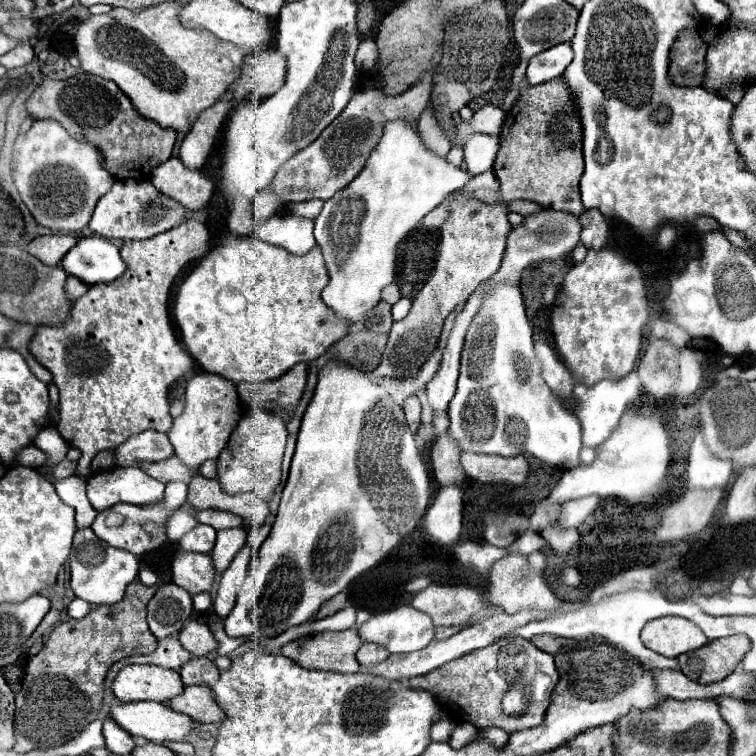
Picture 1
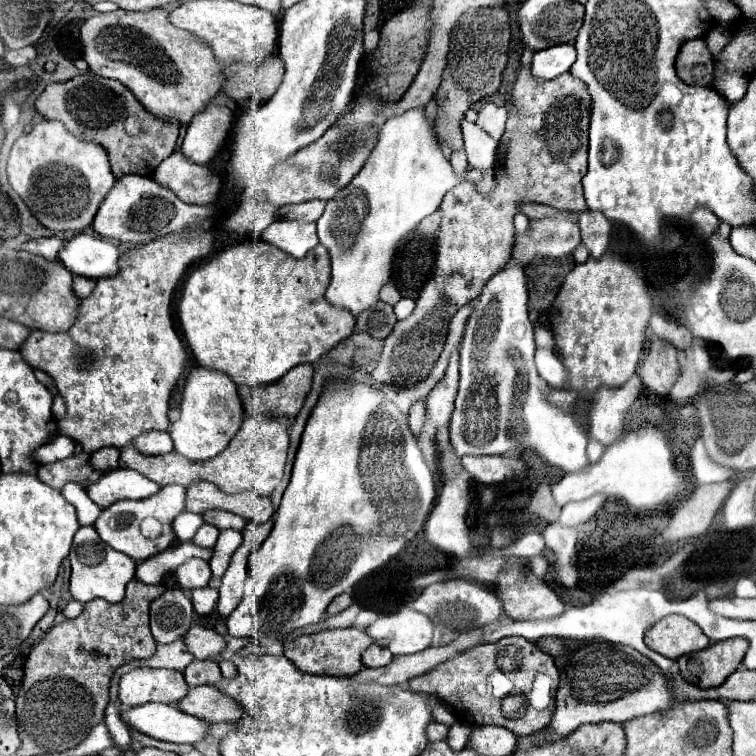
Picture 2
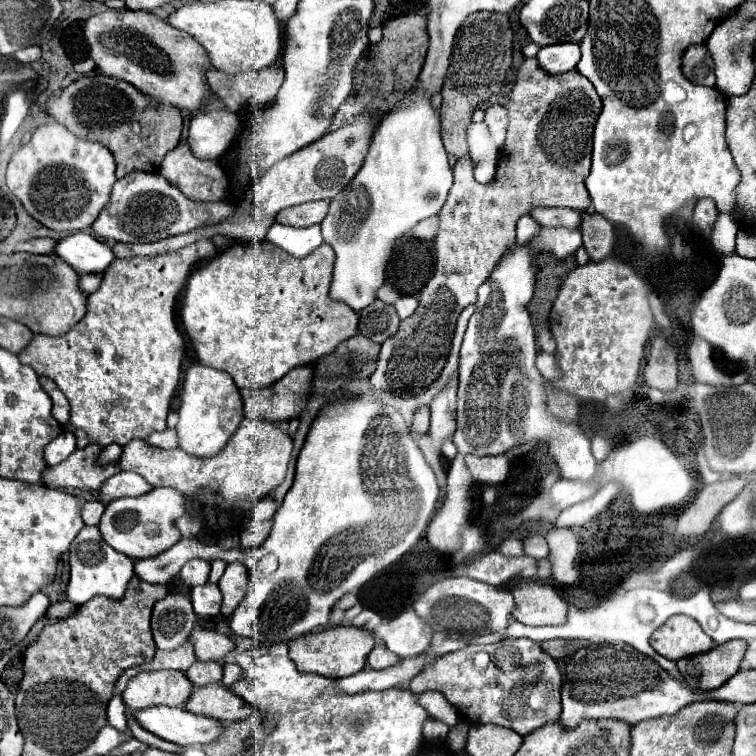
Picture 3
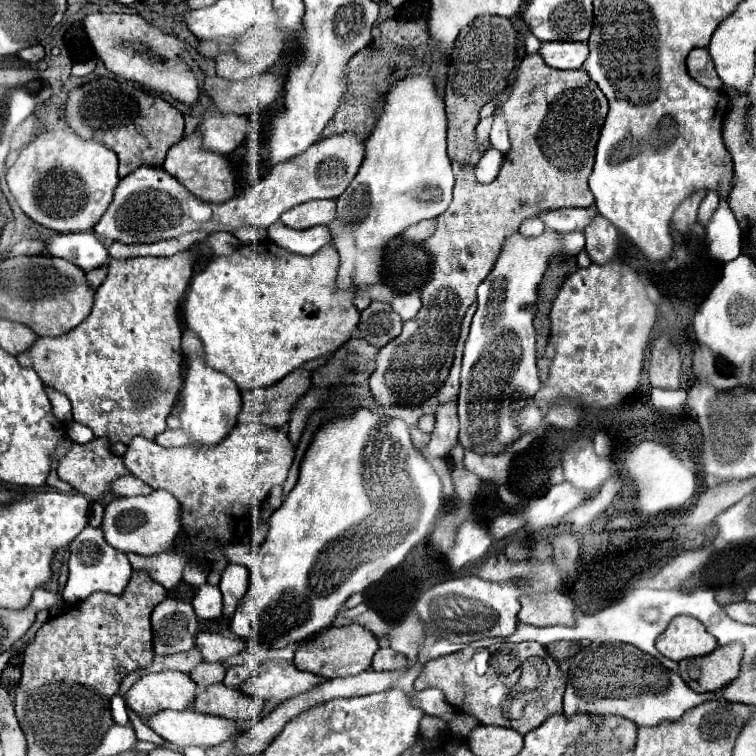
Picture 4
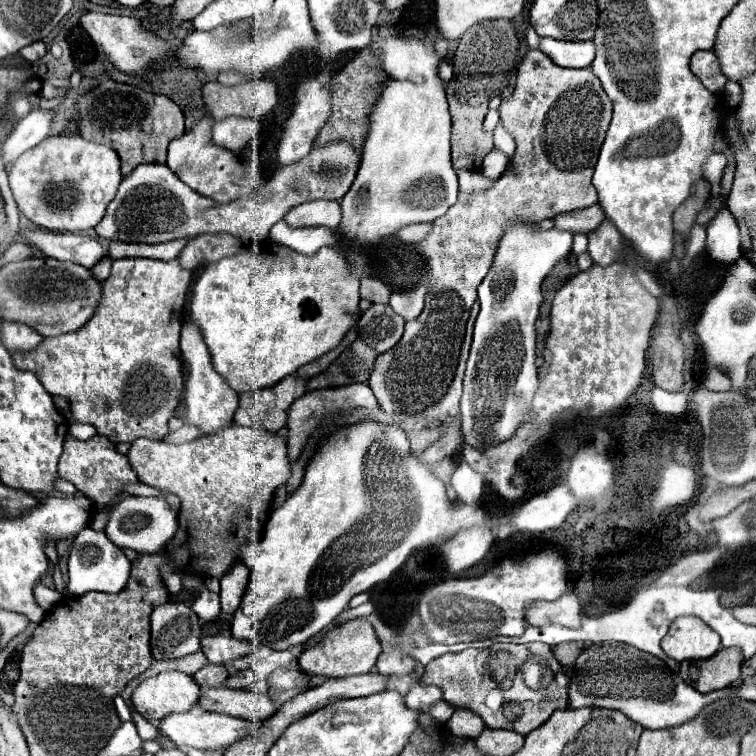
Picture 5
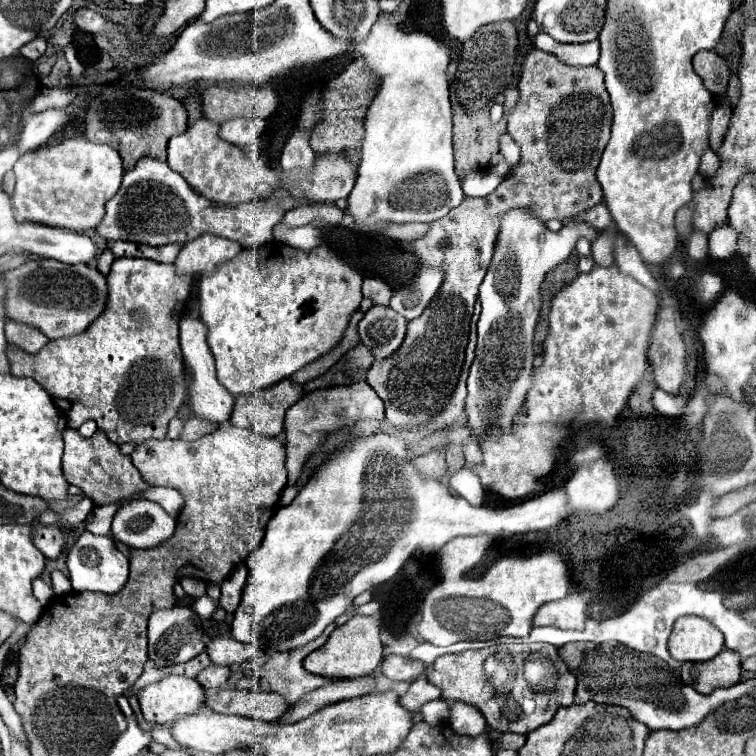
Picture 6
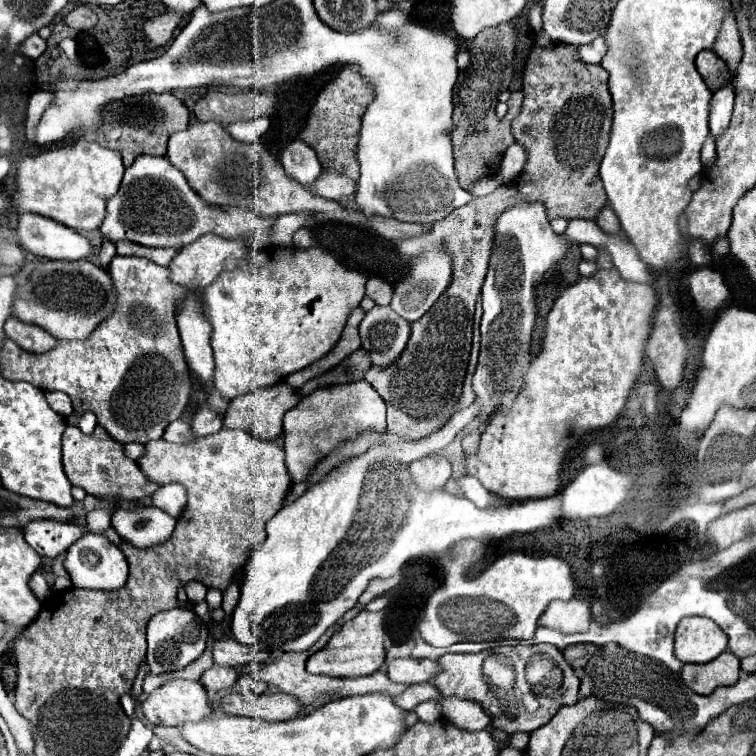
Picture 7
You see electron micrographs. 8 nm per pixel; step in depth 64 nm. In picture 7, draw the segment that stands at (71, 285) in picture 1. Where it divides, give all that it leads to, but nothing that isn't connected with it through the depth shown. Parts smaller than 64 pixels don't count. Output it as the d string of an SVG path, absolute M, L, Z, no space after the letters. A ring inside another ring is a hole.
M104 240L102 250L100 250L100 254L98 254L98 258L100 258L100 266L102 266L104 270L108 270L108 266L110 266L110 262L112 262L114 256L116 256L116 248L114 248L114 244L112 244L110 240Z

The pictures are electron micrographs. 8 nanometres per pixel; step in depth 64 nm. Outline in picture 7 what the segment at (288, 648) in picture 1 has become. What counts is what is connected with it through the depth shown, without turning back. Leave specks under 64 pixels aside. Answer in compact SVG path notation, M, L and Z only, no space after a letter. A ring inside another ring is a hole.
M362 610L356 618L346 622L322 650L308 658L306 670L334 678L358 678L374 674L384 664L384 656L384 614Z

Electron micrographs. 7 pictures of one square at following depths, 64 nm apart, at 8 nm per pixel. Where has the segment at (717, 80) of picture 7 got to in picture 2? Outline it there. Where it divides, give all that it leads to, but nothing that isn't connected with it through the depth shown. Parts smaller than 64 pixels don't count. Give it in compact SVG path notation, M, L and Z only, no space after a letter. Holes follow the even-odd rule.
M702 38L686 40L676 56L676 74L692 86L710 86L714 76L714 60Z

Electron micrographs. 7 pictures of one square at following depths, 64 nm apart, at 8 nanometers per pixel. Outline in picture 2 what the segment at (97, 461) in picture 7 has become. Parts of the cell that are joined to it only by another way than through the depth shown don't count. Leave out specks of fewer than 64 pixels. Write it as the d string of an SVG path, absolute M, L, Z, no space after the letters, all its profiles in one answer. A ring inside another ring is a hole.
M82 452L80 456L68 456L64 460L52 462L52 464L40 464L38 476L52 488L62 488L66 482L78 482L82 486L88 486L90 482L96 482L102 474L90 468L88 456Z

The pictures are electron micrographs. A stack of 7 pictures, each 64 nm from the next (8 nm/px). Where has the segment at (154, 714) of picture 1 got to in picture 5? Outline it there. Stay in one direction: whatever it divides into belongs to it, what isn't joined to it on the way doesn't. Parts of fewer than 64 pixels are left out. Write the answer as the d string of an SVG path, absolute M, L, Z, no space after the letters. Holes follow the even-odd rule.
M194 706L192 710L184 714L170 714L164 716L158 722L158 732L168 736L178 748L200 748L200 750L222 750L234 744L236 740L244 738L244 734L256 732L254 722L246 722L240 718L230 718L222 714L212 714L212 712L202 712L200 706Z

